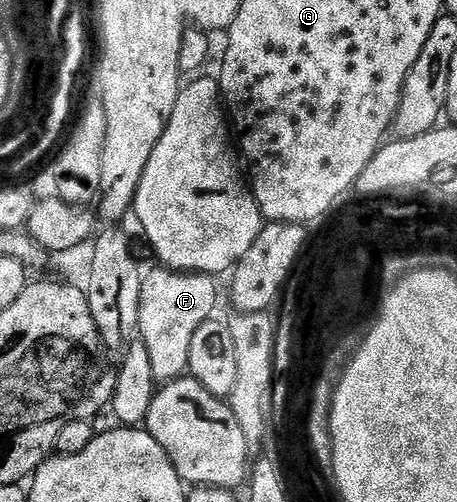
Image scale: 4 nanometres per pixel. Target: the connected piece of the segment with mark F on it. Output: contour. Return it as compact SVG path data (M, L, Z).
M159 269L160 271L147 272L142 281L142 293L140 294L140 308L138 317L139 338L150 349L150 366L154 368L154 377L157 384L171 383L172 380L181 378L188 371L190 361L190 341L194 341L194 333L198 333L198 325L213 318L216 307L216 283L211 275L199 273L185 273L171 269Z

